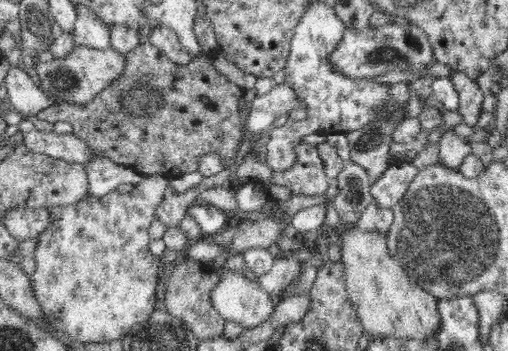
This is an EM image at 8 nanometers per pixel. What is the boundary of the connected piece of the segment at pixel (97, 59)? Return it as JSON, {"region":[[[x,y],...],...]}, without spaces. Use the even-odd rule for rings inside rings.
{"region":[[[77,44],[69,55],[64,58],[53,58],[52,61],[40,62],[35,64],[37,75],[39,75],[40,90],[51,95],[52,99],[61,99],[63,103],[81,103],[89,102],[104,90],[105,87],[117,79],[118,75],[125,67],[125,53],[119,53],[112,47],[105,50],[91,49],[84,45]]]}

